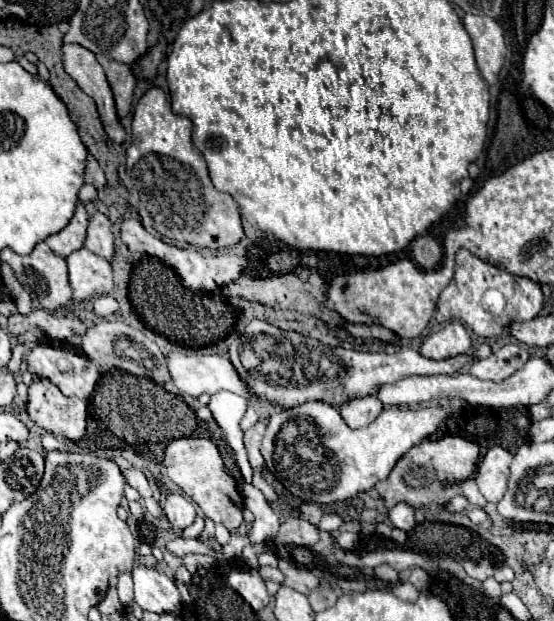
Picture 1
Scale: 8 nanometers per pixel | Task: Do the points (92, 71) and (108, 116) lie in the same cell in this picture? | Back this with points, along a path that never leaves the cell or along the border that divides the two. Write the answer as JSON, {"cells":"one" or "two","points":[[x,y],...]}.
{"cells":"one","points":[[108,104]]}

